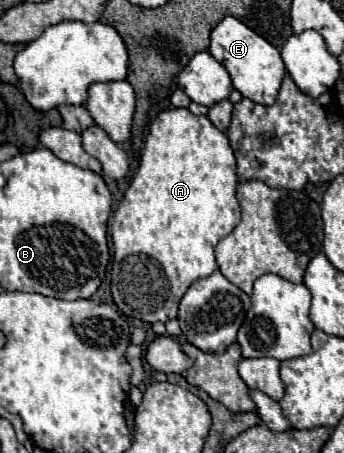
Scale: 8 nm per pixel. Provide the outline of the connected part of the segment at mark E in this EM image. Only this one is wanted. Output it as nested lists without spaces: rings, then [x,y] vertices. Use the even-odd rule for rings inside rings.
[[[225,17],[211,33],[211,47],[209,53],[229,71],[233,79],[233,87],[247,99],[259,103],[259,105],[271,105],[277,99],[281,81],[287,73],[285,63],[281,59],[281,53],[277,47],[273,47],[269,41],[265,41],[261,35],[251,31],[247,25],[243,25],[235,17]]]

